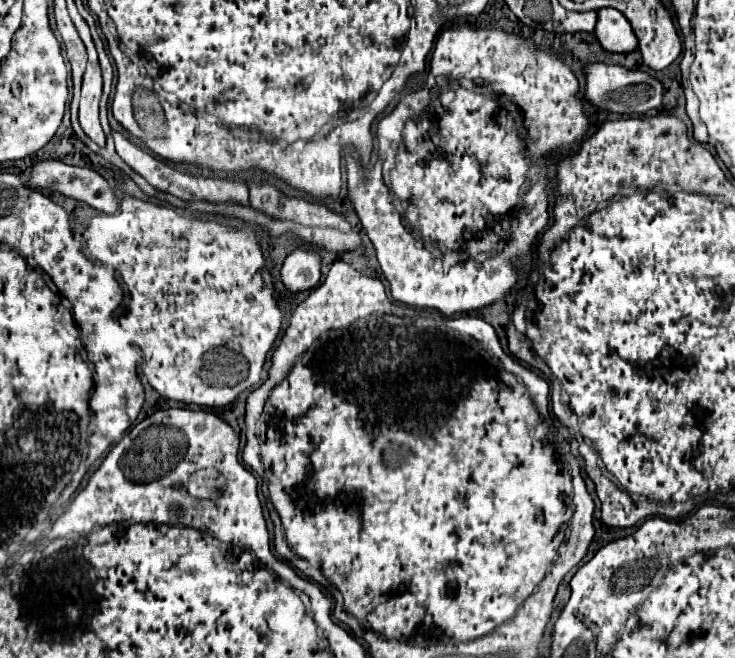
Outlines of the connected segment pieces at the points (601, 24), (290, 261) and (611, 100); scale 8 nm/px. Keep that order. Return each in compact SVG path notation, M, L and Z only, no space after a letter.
M614 8L598 10L598 22L596 22L594 34L606 52L636 50L636 38L630 22Z
M298 248L286 258L280 278L284 288L292 294L312 290L320 282L320 258L314 250Z
M592 62L592 64L584 64L584 78L586 78L584 98L600 110L618 112L618 114L646 114L648 110L654 110L662 104L664 88L656 78L652 78L646 72L628 70L620 64Z

